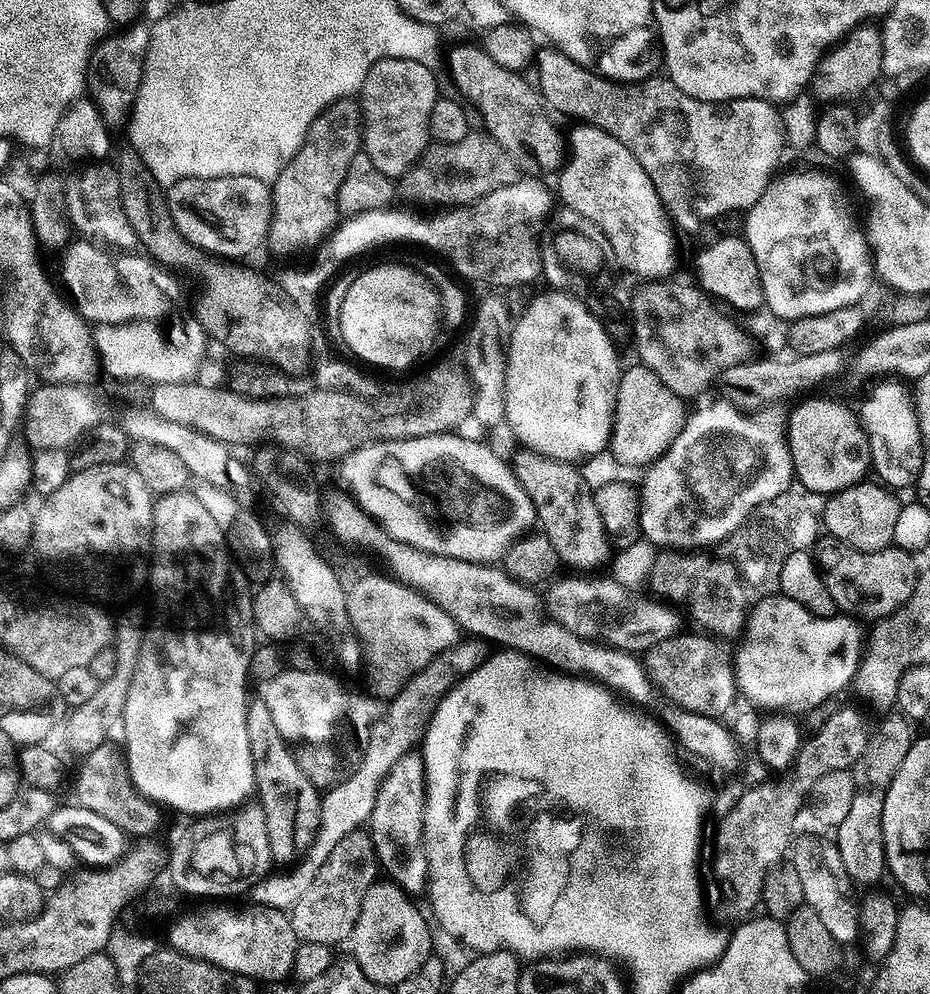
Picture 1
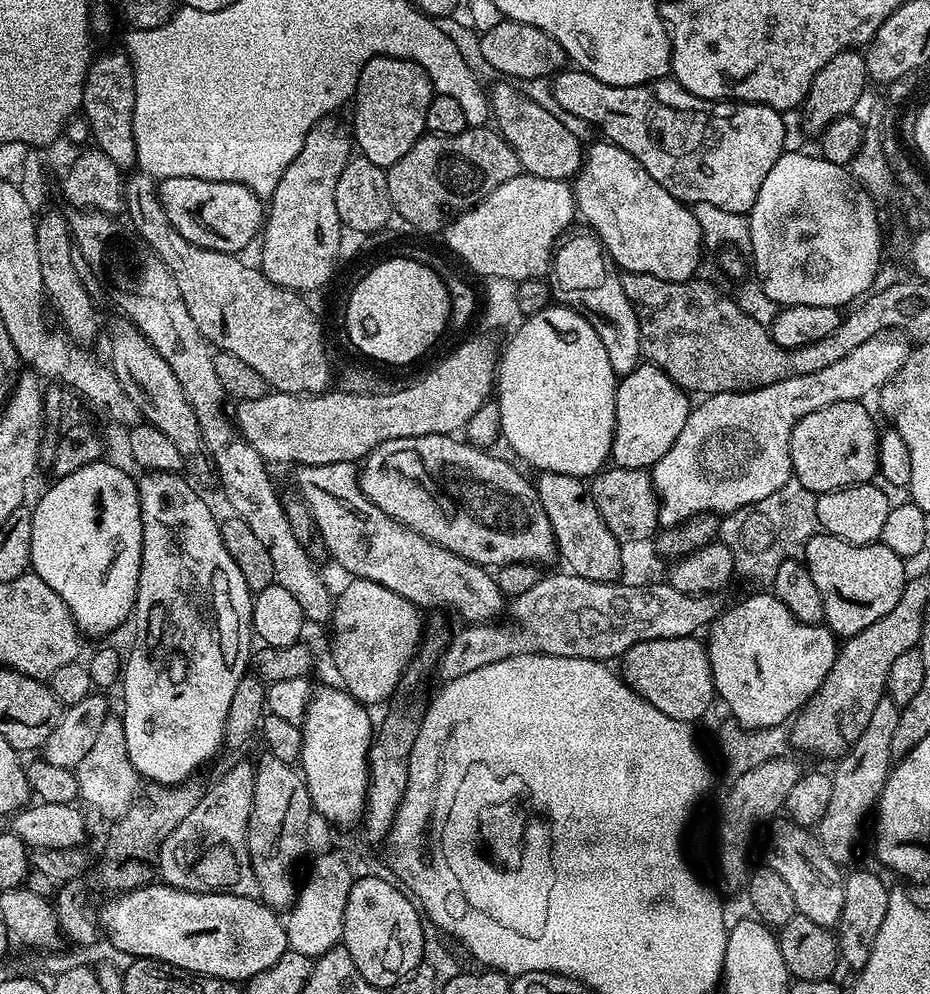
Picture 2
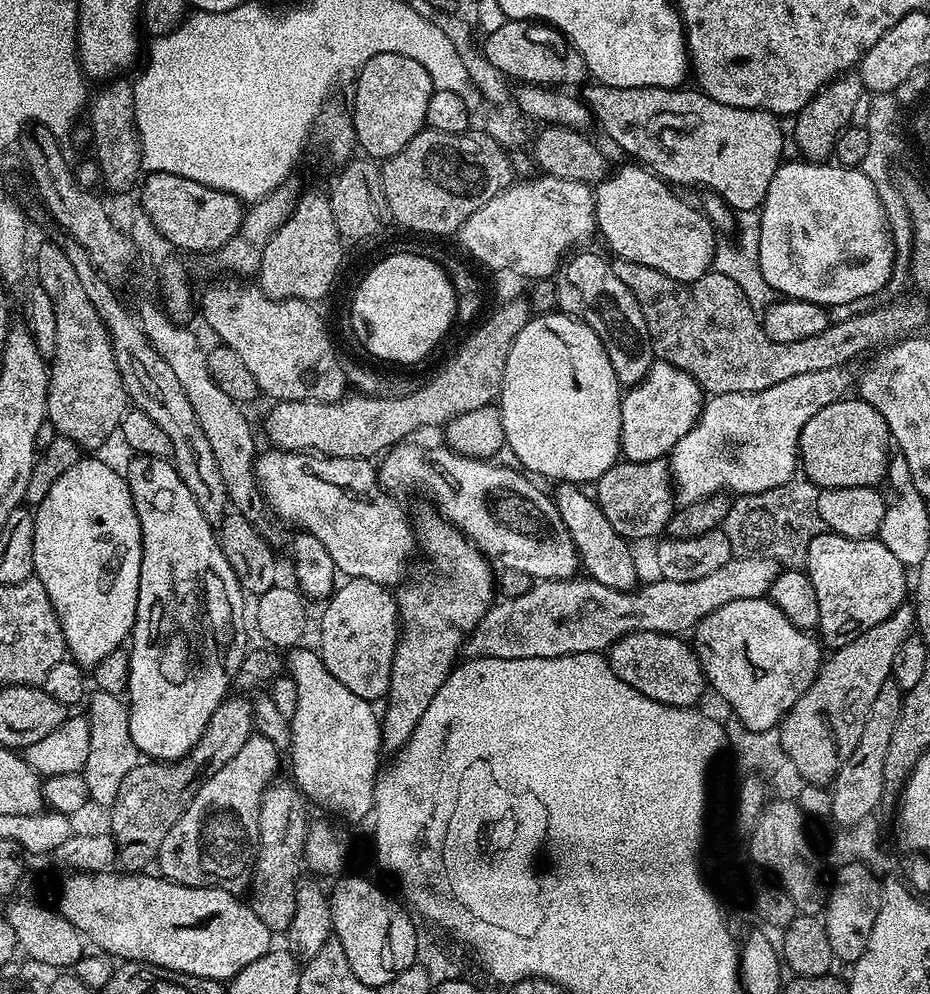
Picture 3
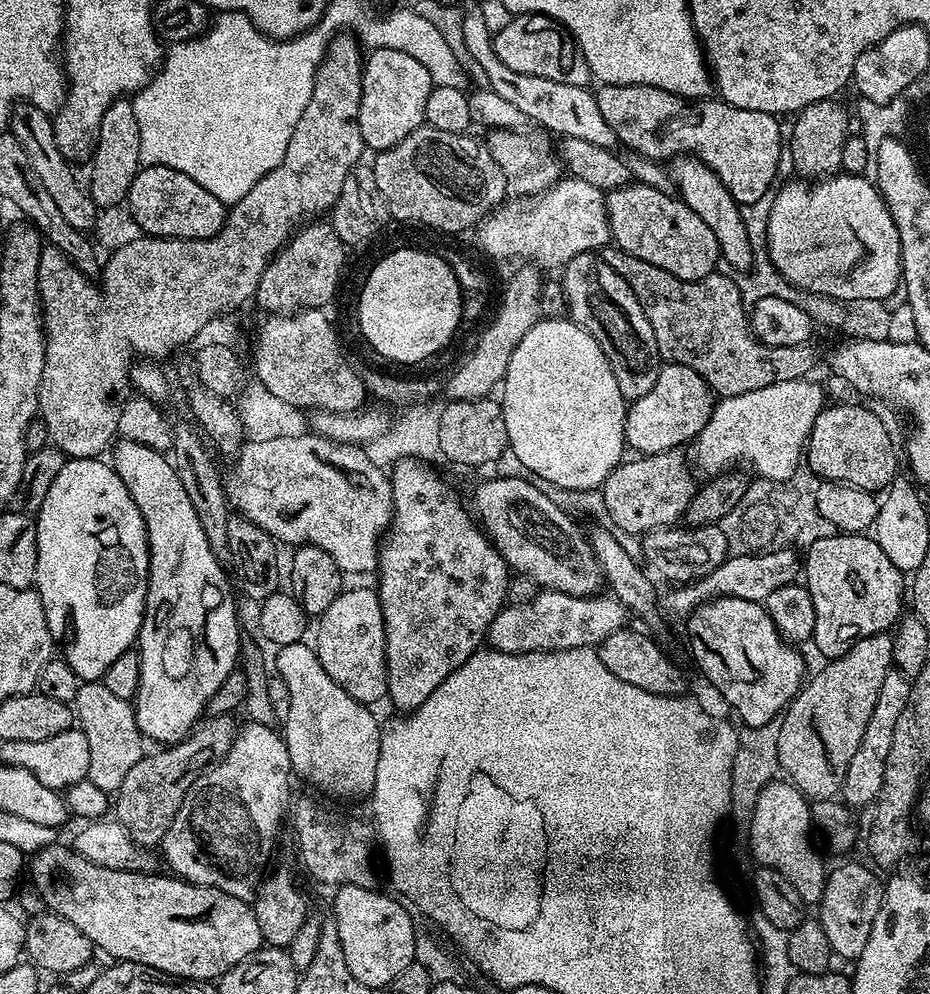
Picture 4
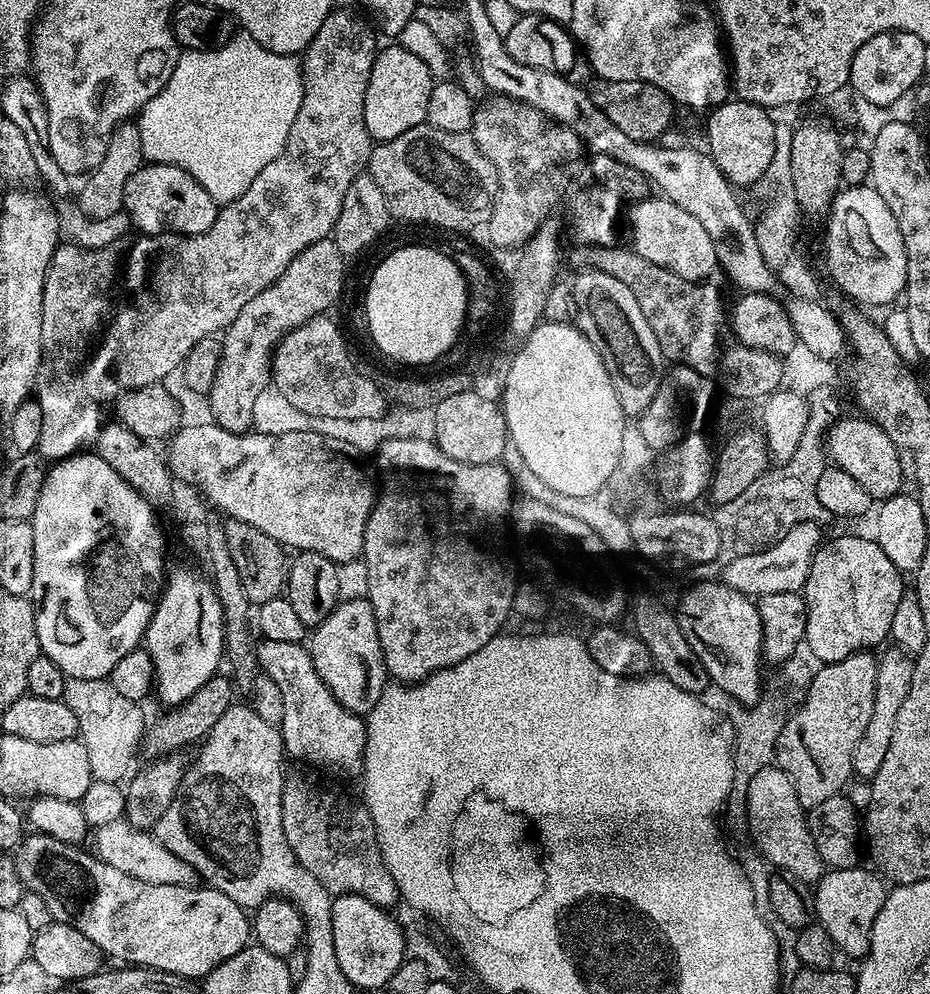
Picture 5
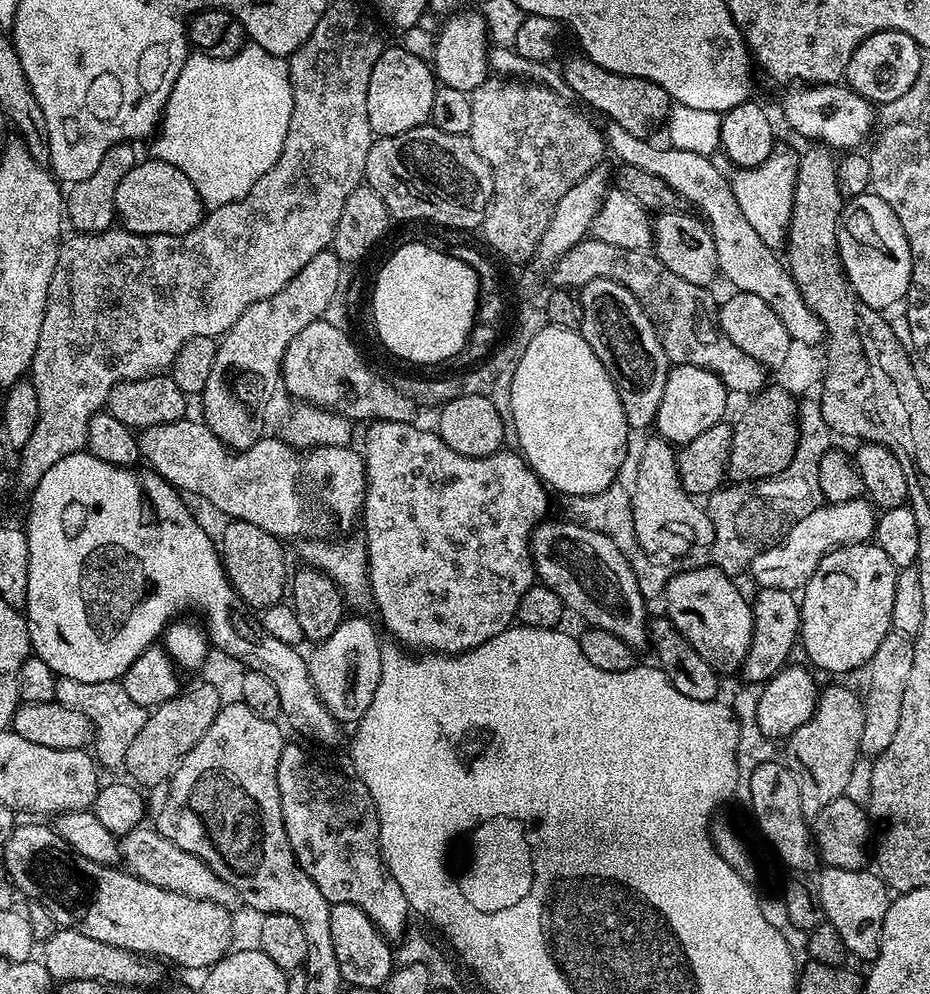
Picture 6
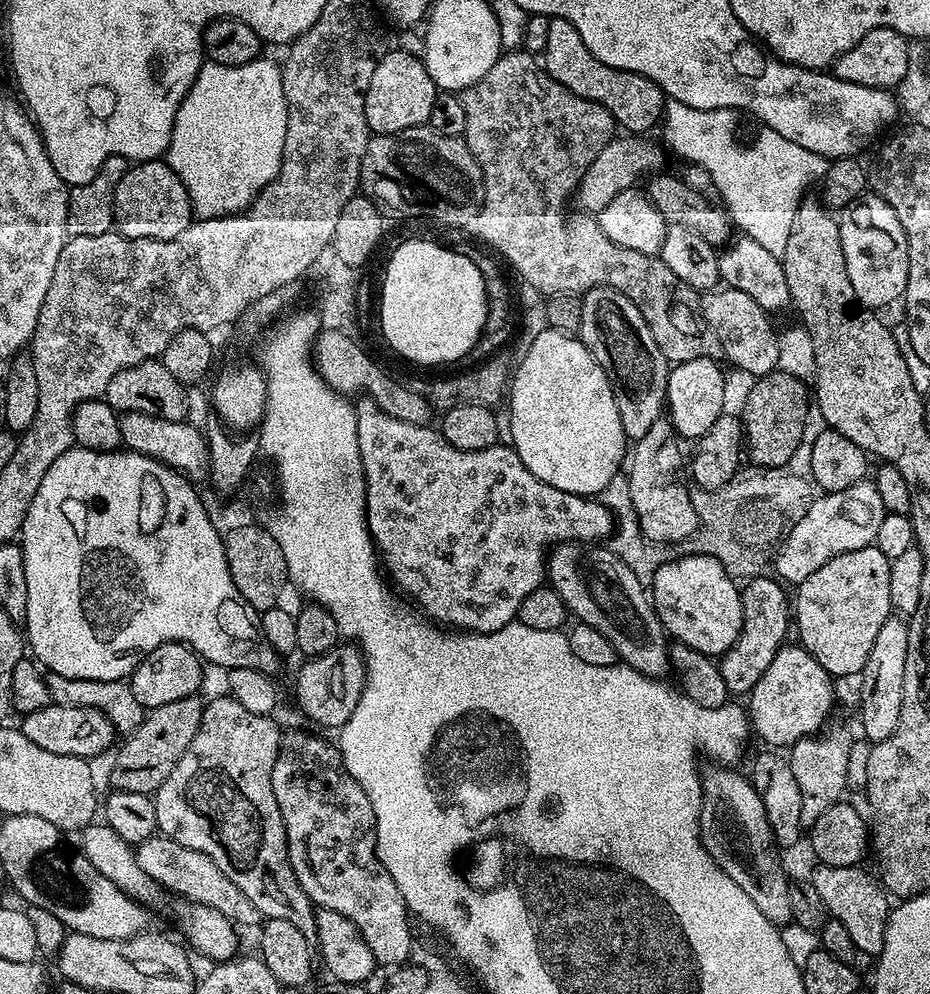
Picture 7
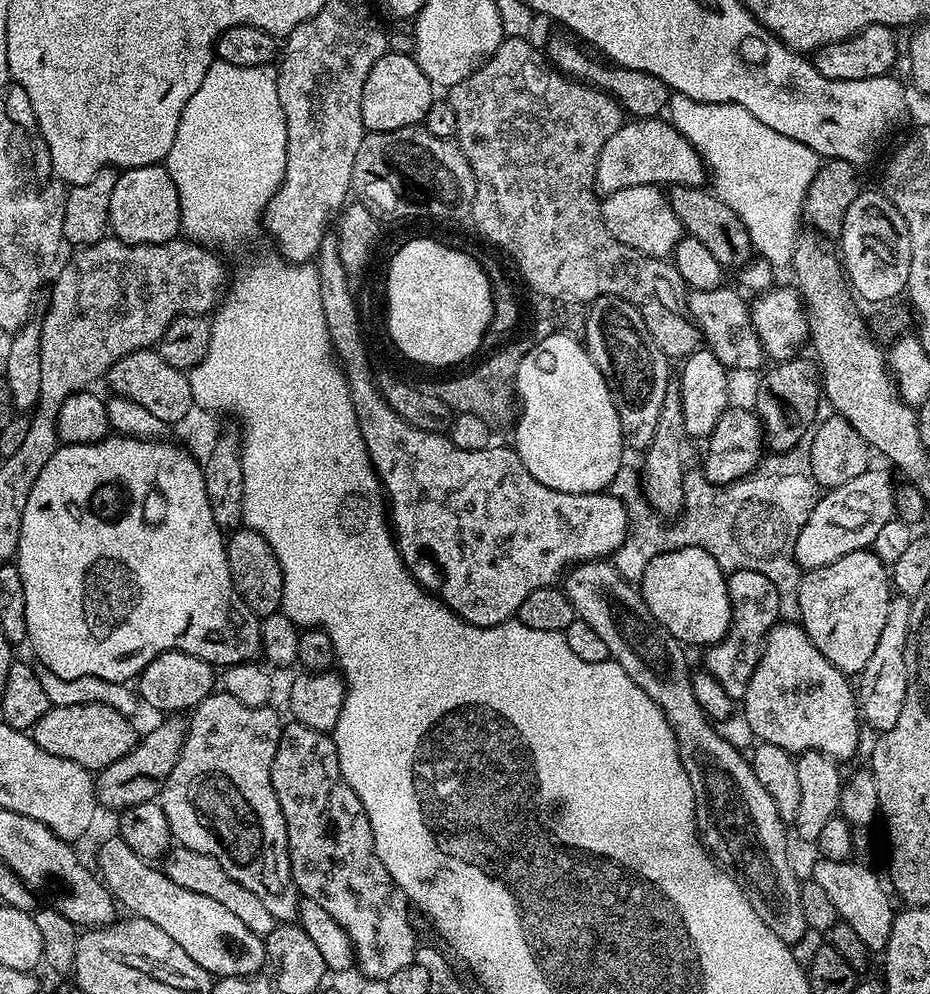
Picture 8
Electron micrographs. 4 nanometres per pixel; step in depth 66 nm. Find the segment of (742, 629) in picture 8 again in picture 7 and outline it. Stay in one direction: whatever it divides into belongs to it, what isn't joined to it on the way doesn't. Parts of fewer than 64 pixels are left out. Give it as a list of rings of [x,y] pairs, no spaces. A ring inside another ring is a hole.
[[[768,574],[753,576],[745,583],[748,585],[743,585],[740,601],[742,602],[744,621],[740,637],[736,639],[736,645],[718,660],[722,678],[726,678],[726,686],[729,693],[732,694],[736,694],[736,692],[751,693],[758,678],[762,678],[762,674],[766,674],[770,662],[774,662],[774,656],[789,639],[788,628],[790,632],[794,624],[790,596],[789,593],[788,596],[784,593],[785,585],[779,579],[769,576]]]

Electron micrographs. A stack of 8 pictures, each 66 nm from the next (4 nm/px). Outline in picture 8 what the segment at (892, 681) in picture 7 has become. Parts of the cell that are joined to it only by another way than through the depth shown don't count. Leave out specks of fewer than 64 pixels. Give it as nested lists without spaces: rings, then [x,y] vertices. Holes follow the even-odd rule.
[[[893,595],[892,605],[886,614],[886,622],[882,626],[882,634],[874,646],[874,654],[870,654],[870,662],[858,674],[858,707],[865,725],[876,728],[877,733],[889,732],[898,722],[898,714],[902,714],[902,702],[906,702],[906,634],[908,633],[909,597]]]

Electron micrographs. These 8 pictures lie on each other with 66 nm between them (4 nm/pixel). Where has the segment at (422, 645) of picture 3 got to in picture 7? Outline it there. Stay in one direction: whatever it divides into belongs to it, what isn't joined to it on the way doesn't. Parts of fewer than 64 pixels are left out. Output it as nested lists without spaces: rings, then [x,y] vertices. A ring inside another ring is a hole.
[[[367,394],[361,395],[355,401],[354,407],[356,429],[358,430],[358,450],[364,467],[364,481],[368,487],[368,529],[372,534],[372,541],[376,543],[383,571],[390,577],[391,583],[427,619],[437,625],[462,632],[502,630],[502,626],[516,620],[522,601],[535,588],[541,587],[545,583],[546,557],[553,546],[561,542],[604,542],[613,535],[612,511],[599,498],[579,496],[573,492],[558,490],[558,486],[550,486],[546,482],[542,482],[534,474],[530,474],[530,470],[524,465],[522,458],[518,458],[516,449],[507,443],[497,442],[492,448],[486,450],[458,450],[458,446],[450,446],[450,442],[446,442],[444,435],[435,427],[428,424],[402,422],[402,418],[394,418],[394,414],[386,414],[386,410],[382,410],[382,406],[378,406],[378,402],[374,402]]]

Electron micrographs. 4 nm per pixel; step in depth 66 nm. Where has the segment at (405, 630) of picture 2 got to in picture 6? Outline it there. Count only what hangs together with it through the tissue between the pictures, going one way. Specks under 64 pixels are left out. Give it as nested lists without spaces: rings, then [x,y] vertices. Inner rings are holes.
[[[351,616],[341,620],[338,630],[334,630],[330,638],[319,641],[313,647],[316,649],[310,654],[307,653],[306,656],[310,682],[318,698],[324,703],[326,710],[330,710],[332,717],[341,722],[347,722],[347,720],[358,722],[364,717],[366,710],[370,710],[370,702],[374,702],[374,690],[378,690],[378,678],[382,674],[382,658],[380,657],[382,640],[376,637],[377,625],[375,623],[372,625],[364,616]]]

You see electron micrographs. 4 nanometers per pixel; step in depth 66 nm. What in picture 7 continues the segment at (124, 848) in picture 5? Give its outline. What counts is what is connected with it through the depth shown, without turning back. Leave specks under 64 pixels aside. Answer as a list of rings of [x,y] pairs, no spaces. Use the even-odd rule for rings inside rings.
[[[159,834],[146,836],[142,843],[135,845],[134,851],[138,866],[142,866],[142,870],[146,870],[146,874],[150,874],[150,878],[154,878],[161,888],[169,893],[176,892],[172,894],[179,899],[210,906],[237,926],[261,923],[260,911],[254,902],[250,902],[250,898],[246,898],[246,894],[242,894],[242,890],[238,890],[238,886],[234,886],[222,870],[218,870],[215,862],[206,858],[206,854],[198,854],[198,850],[190,850],[190,846],[182,846],[169,836]]]

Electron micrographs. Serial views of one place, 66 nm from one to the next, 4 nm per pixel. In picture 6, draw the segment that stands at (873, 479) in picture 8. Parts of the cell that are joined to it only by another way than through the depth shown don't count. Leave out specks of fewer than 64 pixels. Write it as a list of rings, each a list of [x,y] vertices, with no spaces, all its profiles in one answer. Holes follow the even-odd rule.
[[[861,498],[837,504],[825,503],[810,510],[806,518],[794,522],[792,529],[774,546],[767,548],[750,565],[750,573],[760,588],[777,588],[795,593],[803,589],[804,583],[818,570],[818,562],[827,552],[842,544],[863,544],[873,539],[876,531],[874,508],[867,499]]]

